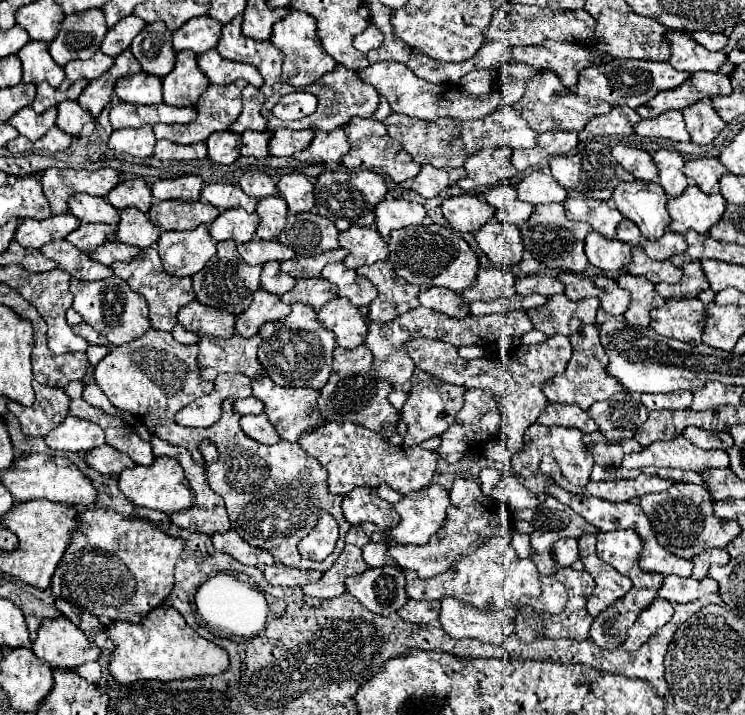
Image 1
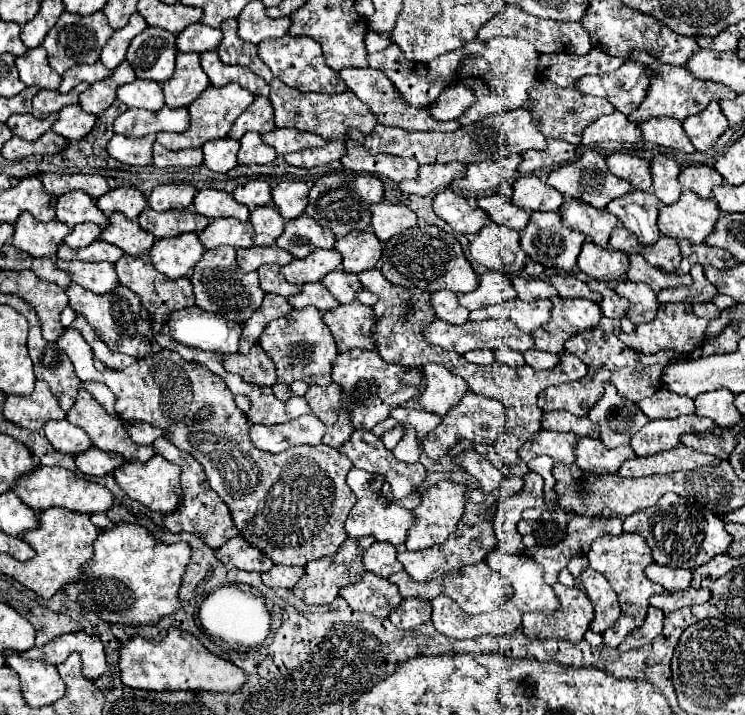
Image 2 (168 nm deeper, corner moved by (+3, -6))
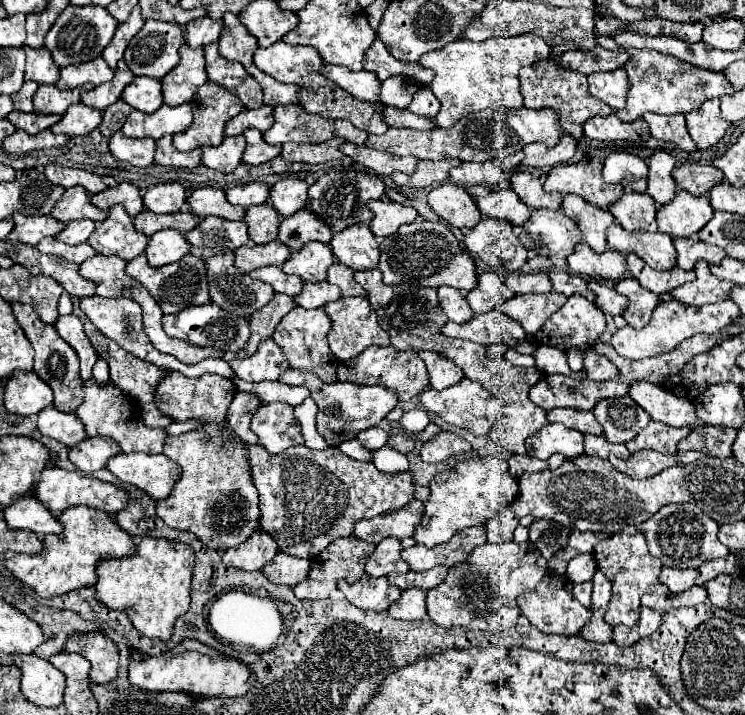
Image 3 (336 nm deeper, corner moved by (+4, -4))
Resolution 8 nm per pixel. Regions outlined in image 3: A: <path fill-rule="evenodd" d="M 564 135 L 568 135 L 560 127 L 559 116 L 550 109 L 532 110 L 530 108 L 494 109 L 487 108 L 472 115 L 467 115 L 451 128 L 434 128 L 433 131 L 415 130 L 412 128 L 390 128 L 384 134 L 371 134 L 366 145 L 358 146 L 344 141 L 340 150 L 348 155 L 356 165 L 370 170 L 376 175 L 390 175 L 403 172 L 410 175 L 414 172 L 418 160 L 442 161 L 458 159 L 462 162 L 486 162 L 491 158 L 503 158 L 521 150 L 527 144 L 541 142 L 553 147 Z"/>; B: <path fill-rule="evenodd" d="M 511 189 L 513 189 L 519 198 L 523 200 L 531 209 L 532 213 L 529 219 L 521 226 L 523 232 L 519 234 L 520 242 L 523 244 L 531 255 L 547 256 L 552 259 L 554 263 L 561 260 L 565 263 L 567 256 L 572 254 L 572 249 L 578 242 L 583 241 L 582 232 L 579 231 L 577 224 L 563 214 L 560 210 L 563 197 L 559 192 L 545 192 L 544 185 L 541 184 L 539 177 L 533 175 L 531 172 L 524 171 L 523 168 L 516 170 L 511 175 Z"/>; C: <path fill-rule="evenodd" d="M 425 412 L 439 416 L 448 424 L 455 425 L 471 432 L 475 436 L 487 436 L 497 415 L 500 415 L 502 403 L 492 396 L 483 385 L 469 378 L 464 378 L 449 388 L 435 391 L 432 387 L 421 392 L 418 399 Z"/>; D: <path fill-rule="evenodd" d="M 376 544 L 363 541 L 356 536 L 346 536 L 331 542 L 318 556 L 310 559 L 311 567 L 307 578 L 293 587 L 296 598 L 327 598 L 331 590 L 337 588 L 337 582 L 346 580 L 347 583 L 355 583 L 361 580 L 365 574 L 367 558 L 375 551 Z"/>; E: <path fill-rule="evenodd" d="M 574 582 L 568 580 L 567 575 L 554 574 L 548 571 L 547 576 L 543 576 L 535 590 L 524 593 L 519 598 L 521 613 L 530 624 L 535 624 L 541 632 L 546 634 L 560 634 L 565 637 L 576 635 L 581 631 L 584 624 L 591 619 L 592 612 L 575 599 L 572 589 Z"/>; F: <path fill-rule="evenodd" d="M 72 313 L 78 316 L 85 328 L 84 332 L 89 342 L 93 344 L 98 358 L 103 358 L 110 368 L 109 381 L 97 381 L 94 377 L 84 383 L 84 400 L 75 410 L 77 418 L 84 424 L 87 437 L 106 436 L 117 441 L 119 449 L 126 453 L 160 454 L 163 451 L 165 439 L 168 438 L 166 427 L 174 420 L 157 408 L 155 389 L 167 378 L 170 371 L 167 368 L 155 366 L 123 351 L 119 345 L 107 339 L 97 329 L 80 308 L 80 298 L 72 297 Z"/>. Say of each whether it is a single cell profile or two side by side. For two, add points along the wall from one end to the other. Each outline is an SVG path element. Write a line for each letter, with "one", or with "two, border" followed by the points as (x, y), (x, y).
A: two, border (365, 145), (400, 156), (410, 154), (418, 159)
B: two, border (531, 210), (539, 207), (559, 210)
C: one
D: one
E: one
F: two, border (110, 378), (135, 400), (142, 420), (148, 426), (165, 428)

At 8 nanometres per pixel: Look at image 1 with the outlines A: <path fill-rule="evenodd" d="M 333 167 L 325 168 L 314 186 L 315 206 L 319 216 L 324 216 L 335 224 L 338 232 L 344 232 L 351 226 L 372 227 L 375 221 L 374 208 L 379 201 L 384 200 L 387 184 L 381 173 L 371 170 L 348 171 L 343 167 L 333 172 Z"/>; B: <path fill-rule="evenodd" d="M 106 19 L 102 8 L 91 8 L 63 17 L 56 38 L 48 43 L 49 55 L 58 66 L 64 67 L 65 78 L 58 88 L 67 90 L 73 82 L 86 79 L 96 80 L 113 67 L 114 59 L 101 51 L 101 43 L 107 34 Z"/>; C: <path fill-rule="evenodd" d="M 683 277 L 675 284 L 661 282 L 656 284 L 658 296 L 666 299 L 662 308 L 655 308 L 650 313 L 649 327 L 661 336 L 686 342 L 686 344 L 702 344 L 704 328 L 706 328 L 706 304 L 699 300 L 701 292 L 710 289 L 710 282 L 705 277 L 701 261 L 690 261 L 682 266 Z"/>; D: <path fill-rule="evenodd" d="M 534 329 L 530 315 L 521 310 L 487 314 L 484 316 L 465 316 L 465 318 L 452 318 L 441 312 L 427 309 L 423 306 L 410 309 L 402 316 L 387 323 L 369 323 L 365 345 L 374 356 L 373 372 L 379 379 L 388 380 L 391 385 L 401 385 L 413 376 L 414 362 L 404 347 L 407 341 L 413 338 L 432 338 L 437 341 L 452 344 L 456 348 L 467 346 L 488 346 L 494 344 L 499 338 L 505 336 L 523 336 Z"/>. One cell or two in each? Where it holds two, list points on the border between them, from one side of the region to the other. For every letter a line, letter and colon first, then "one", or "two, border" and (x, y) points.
A: one
B: two, border (99, 49), (86, 59), (72, 59), (64, 67)
C: two, border (697, 297), (668, 297), (666, 299)
D: one

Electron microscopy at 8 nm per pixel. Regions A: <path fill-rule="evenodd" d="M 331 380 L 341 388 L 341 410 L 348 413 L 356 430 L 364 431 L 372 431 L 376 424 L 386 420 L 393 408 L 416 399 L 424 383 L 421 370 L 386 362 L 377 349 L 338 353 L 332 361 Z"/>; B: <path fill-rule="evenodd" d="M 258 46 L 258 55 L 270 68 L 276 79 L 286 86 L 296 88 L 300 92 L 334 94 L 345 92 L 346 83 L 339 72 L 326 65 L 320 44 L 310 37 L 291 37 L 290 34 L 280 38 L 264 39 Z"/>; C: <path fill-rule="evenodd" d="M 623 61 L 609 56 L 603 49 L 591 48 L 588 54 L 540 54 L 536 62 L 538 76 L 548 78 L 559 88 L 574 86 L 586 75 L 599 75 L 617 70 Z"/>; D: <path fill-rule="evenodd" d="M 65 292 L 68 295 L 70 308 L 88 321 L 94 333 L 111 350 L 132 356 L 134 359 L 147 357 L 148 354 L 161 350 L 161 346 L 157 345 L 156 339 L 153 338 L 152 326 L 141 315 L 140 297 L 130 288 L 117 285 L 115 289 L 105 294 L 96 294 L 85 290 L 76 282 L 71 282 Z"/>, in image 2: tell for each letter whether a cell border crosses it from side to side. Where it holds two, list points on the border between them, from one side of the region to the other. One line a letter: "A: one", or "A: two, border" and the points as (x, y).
A: one
B: one
C: one
D: one

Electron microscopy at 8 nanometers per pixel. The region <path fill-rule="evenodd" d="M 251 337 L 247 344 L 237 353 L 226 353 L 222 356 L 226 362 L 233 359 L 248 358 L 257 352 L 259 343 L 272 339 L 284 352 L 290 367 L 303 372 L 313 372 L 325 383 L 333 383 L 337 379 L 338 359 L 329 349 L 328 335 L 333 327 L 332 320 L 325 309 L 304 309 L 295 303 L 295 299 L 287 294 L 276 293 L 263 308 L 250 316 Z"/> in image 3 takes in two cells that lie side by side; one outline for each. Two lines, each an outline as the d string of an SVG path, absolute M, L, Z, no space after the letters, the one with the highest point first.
M276 293L271 301L250 316L251 337L244 348L237 353L226 353L221 358L229 363L233 359L248 358L255 354L259 343L272 339L277 324L296 306L294 297Z
M296 306L277 324L272 340L280 346L291 368L303 372L313 372L323 382L333 383L338 381L339 361L334 357L328 345L328 335L332 327L332 320L323 307L304 309L302 306Z

